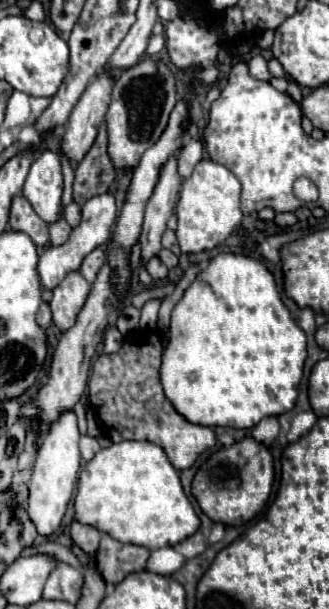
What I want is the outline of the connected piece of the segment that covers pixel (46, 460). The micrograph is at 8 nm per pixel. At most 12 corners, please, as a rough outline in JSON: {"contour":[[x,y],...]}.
{"contour":[[61,412],[41,436],[27,516],[61,524],[79,476],[79,428]]}

